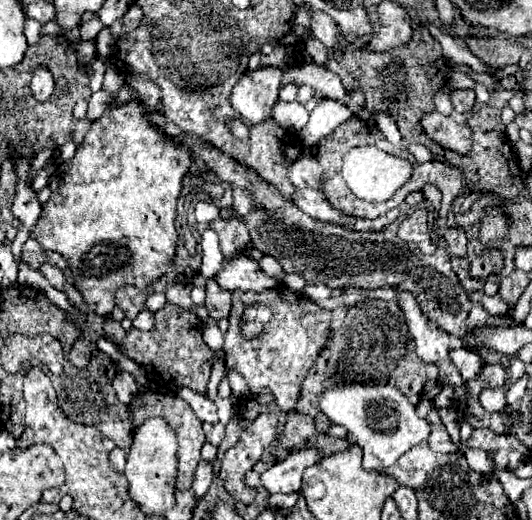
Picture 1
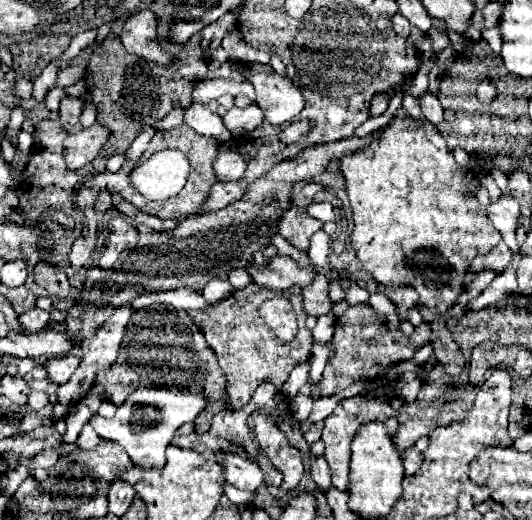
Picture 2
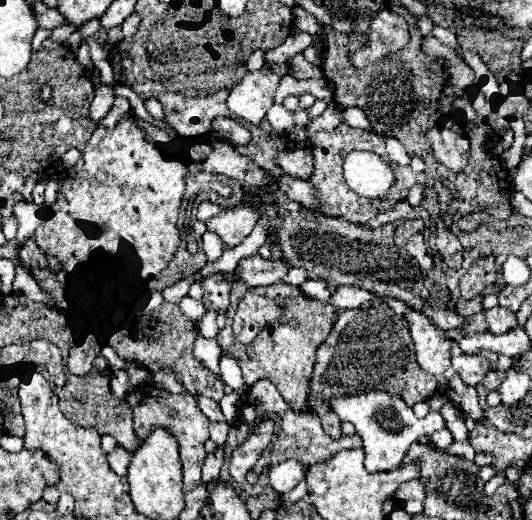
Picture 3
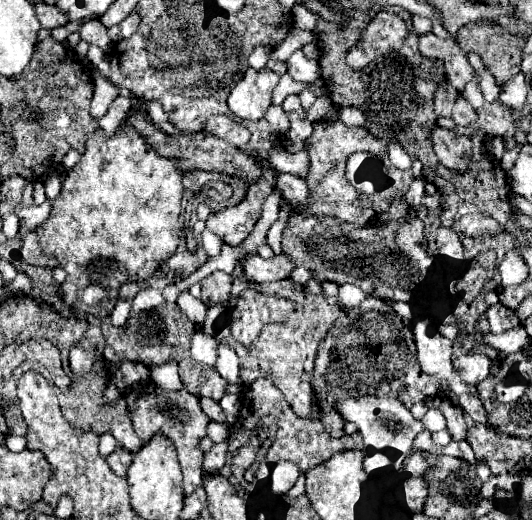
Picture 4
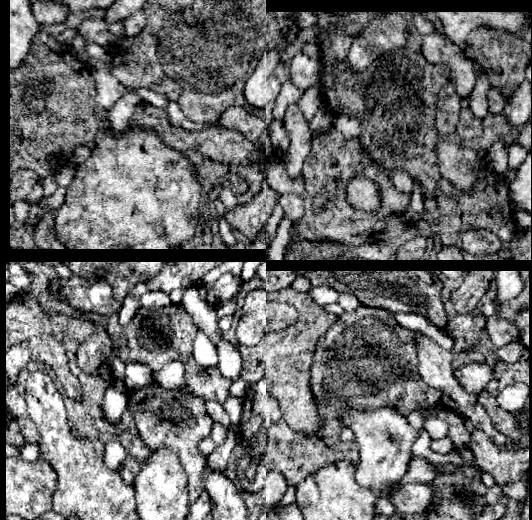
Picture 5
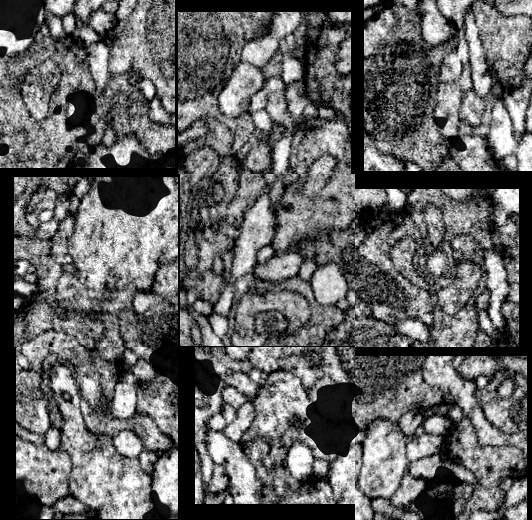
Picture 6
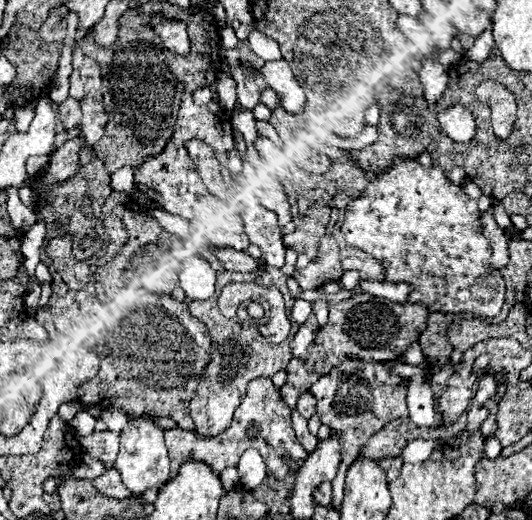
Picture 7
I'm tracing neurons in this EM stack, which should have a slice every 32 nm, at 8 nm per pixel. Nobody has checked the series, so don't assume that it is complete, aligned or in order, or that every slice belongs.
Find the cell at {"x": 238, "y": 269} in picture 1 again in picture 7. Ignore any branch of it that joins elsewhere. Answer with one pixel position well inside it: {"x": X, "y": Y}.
{"x": 239, "y": 261}

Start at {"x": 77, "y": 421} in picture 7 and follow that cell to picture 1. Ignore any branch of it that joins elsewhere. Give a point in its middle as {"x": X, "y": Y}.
{"x": 379, "y": 419}

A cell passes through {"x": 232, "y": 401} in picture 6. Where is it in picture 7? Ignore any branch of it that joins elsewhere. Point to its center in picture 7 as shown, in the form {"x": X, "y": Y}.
{"x": 305, "y": 406}

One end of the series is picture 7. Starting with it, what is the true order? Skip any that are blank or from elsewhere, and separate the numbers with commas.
7, 6, 5, 4, 3, 2, 1

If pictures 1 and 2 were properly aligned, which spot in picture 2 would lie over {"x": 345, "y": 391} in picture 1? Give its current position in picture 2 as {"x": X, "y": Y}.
{"x": 186, "y": 391}

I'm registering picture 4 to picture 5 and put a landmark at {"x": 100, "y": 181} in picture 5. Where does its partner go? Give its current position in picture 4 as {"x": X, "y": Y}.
{"x": 87, "y": 190}

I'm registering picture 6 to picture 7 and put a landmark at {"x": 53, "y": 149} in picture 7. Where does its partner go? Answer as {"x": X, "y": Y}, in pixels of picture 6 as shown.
{"x": 490, "y": 148}

